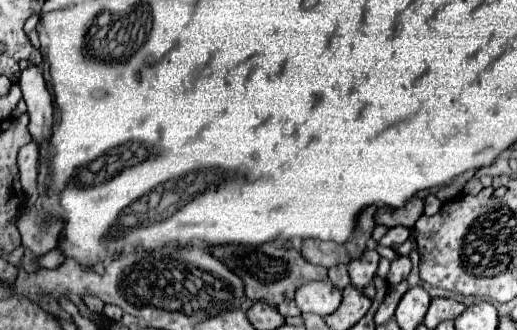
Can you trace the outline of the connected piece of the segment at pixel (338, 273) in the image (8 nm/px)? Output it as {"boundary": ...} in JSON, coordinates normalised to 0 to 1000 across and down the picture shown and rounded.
{"boundary":[[[656,800],[656,806],[640,812],[640,818],[636,818],[636,848],[640,848],[644,861],[652,861],[656,879],[663,879],[671,861],[679,861],[679,848],[675,848],[675,836],[671,836],[671,806],[667,806],[667,800]]]}

